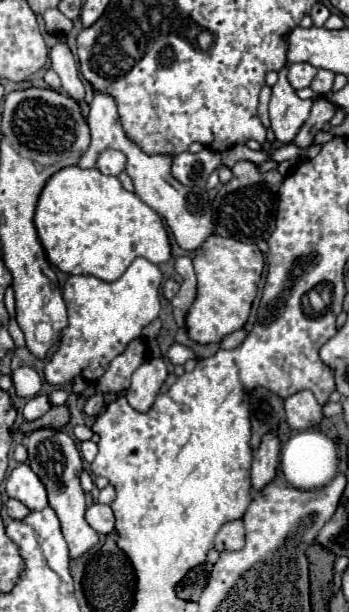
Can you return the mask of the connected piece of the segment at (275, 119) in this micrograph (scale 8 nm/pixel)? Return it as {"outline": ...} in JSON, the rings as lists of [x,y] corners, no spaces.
{"outline":[[[287,65],[279,71],[279,81],[273,85],[273,97],[269,101],[269,117],[275,139],[281,143],[291,143],[307,121],[313,99],[299,99],[295,89],[287,81]]]}

